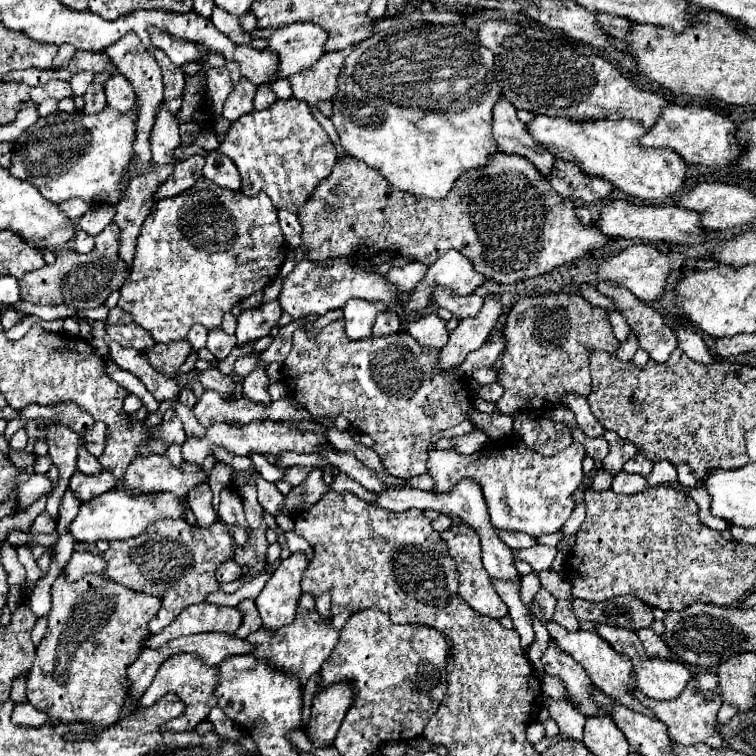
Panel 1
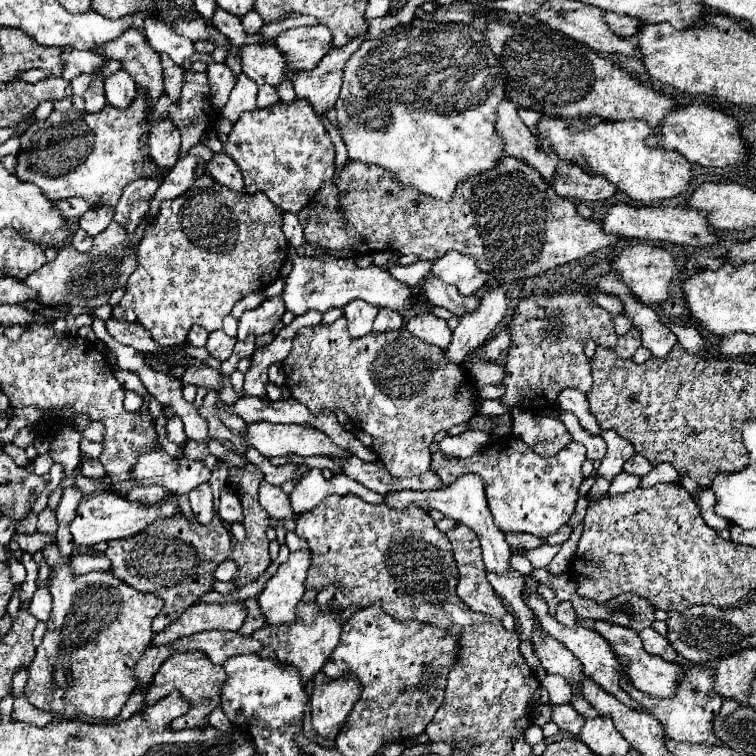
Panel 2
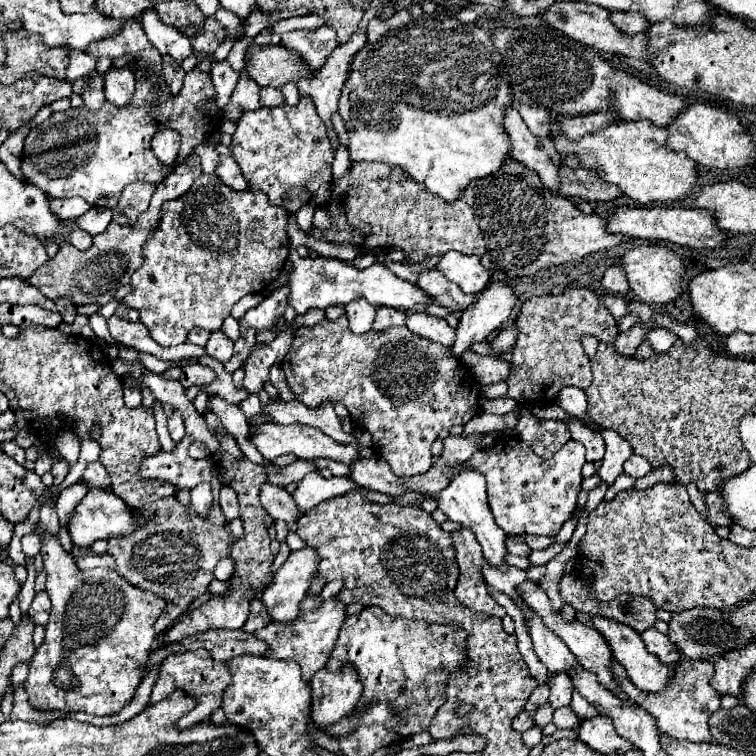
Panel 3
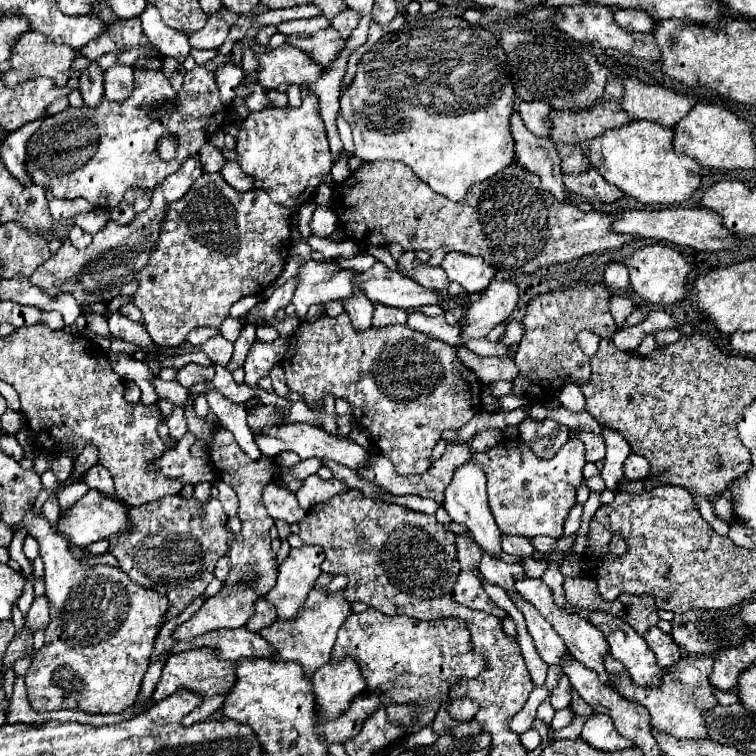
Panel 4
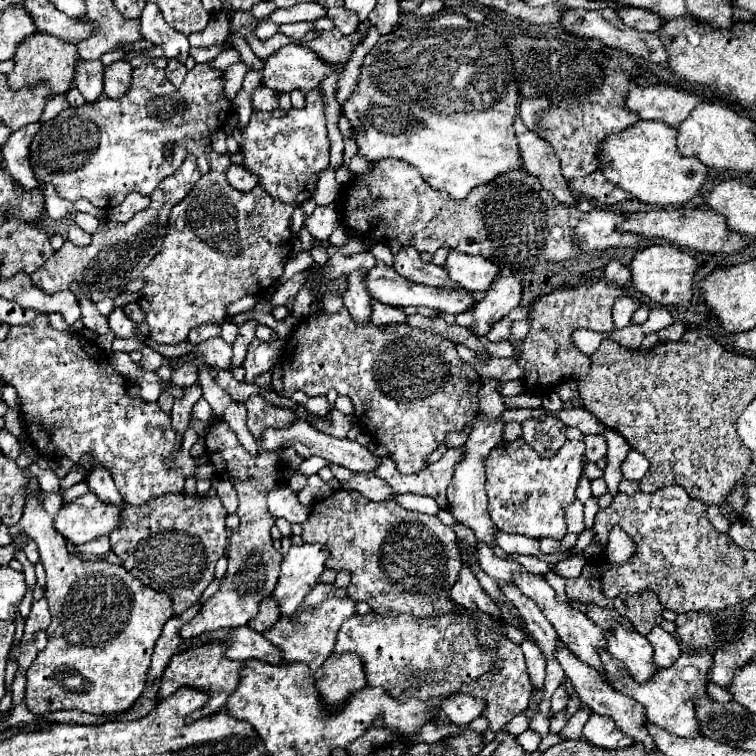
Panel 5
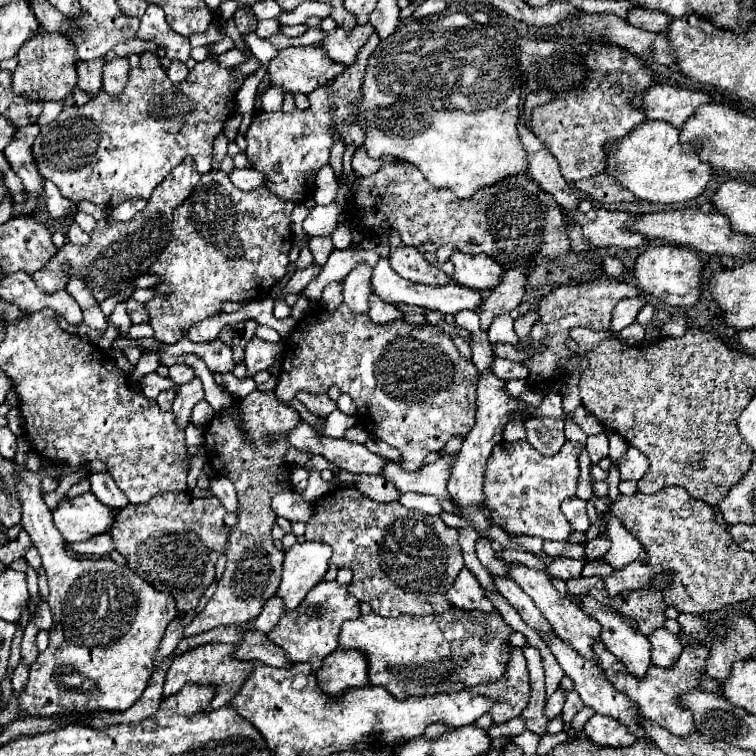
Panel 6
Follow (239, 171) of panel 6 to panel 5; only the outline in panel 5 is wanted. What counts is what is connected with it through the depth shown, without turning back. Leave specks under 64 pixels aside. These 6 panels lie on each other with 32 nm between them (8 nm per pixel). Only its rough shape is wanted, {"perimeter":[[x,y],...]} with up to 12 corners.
{"perimeter":[[230,164],[226,180],[232,188],[248,192],[256,176],[238,164]]}

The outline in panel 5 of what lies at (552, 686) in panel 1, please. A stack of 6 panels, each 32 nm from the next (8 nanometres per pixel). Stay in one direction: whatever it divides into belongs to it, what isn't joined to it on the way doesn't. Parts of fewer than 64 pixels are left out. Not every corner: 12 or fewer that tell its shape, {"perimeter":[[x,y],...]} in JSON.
{"perimeter":[[566,684],[552,694],[550,700],[552,712],[564,710],[570,694]]}

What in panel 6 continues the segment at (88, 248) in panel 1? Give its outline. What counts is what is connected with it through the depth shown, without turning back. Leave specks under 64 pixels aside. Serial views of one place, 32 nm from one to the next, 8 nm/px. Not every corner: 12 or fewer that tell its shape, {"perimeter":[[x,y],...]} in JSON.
{"perimeter":[[78,224],[68,230],[72,244],[88,244],[90,234],[86,234]]}

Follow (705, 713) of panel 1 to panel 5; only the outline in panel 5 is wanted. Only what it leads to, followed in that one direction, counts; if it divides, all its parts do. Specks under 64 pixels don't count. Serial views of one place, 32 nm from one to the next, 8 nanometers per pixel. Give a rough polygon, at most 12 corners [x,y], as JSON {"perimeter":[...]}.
{"perimeter":[[600,652],[608,682],[646,708],[648,720],[700,736],[696,696],[708,696],[712,656],[684,652],[656,680],[636,684]]}

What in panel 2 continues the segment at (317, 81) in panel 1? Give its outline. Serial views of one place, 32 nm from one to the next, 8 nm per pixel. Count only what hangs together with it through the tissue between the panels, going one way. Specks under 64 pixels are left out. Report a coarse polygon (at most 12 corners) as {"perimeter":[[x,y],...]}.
{"perimeter":[[362,40],[330,50],[314,70],[292,76],[296,98],[320,114],[334,108],[344,62]]}

